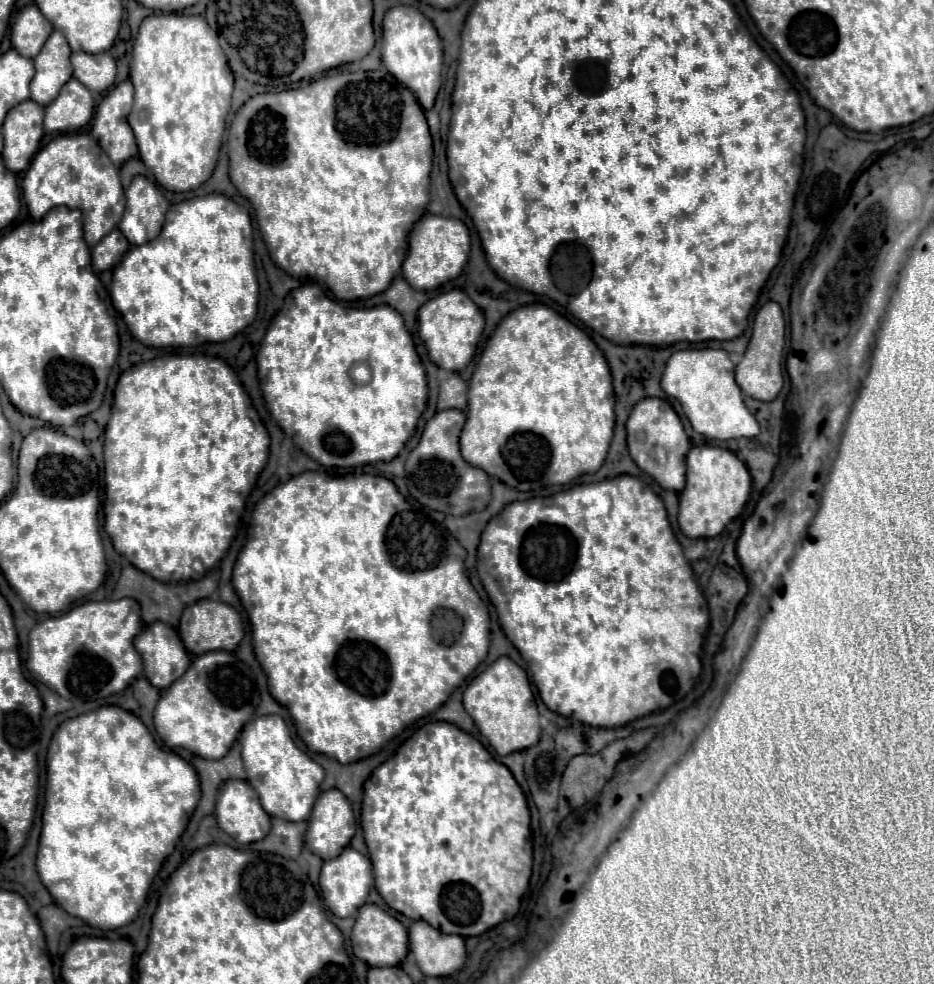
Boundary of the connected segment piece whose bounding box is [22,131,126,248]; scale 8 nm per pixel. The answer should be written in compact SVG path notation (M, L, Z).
M85 131L62 134L46 144L26 170L22 190L24 202L36 220L54 206L82 210L84 238L90 248L120 224L126 204L118 170L98 148L96 140Z

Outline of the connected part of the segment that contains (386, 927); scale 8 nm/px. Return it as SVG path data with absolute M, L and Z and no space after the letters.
M364 904L358 910L356 924L352 928L352 948L354 956L364 960L368 966L398 966L408 954L406 928L376 904Z

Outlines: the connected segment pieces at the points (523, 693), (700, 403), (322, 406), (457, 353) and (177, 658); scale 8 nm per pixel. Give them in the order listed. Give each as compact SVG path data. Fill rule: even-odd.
M508 656L498 658L472 680L472 684L464 690L464 708L474 718L480 734L488 738L500 756L512 754L514 750L526 750L540 740L538 710L528 676Z
M704 348L674 352L666 362L662 388L682 404L682 410L688 416L692 428L706 438L752 438L760 432L760 424L744 406L742 390L734 382L734 364L726 350Z
M304 284L296 290L292 290L286 300L284 306L280 308L280 312L276 314L272 326L268 328L260 350L256 354L256 364L258 364L258 380L260 380L260 390L264 394L266 406L272 412L274 420L278 422L278 426L294 440L294 444L298 448L302 448L302 452L306 452L310 458L314 458L316 462L320 462L326 468L354 468L354 466L364 466L364 464L376 464L376 462L390 462L392 458L398 456L398 452L404 448L404 444L412 438L412 434L416 432L416 424L418 418L422 416L424 408L426 408L426 400L428 400L428 382L426 382L426 370L420 362L420 356L416 354L416 346L412 342L412 336L408 334L402 316L390 308L390 306L376 306L376 308L348 308L342 306L338 302L334 302L332 298L328 298L324 294L324 290L320 288L320 284ZM356 362L366 362L372 370L372 382L368 384L356 384L350 378L350 368Z
M462 290L444 292L422 304L422 308L418 310L418 334L428 348L430 360L444 370L460 372L468 366L468 362L476 352L482 330L484 330L484 314Z
M154 622L146 626L142 634L136 636L134 648L144 662L144 674L156 688L168 688L174 680L186 672L192 656L186 652L178 630L164 622Z

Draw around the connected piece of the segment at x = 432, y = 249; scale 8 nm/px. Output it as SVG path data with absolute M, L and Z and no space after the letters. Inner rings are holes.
M424 214L410 232L410 250L402 264L402 274L412 288L434 290L462 274L470 252L468 226L458 218Z

